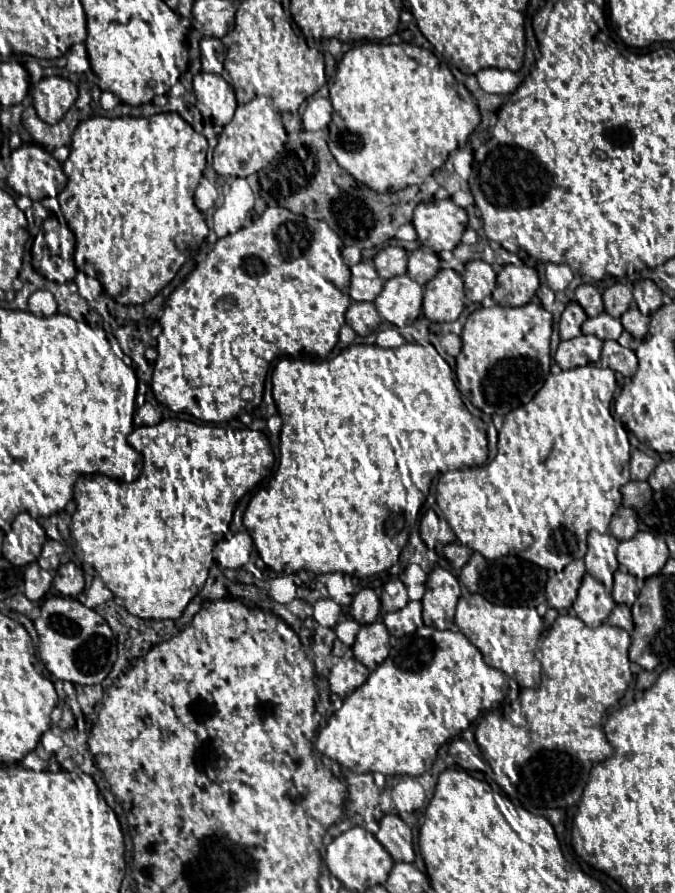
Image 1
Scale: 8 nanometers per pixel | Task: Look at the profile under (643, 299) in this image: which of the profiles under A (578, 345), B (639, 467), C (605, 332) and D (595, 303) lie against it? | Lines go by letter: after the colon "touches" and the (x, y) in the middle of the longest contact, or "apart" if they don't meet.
A: apart
B: apart
C: apart
D: apart

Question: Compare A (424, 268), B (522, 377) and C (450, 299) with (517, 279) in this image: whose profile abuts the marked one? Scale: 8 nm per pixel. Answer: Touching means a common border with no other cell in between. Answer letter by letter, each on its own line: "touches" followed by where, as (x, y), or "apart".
A: apart
B: touches (512, 306)
C: apart

